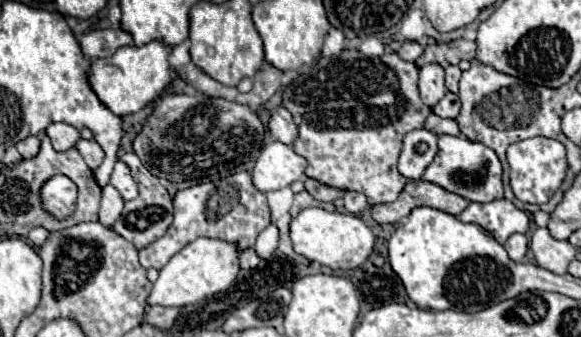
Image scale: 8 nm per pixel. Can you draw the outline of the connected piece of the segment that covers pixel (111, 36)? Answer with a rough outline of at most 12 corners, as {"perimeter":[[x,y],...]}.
{"perimeter":[[93,30],[79,38],[89,60],[131,46],[125,30]]}

